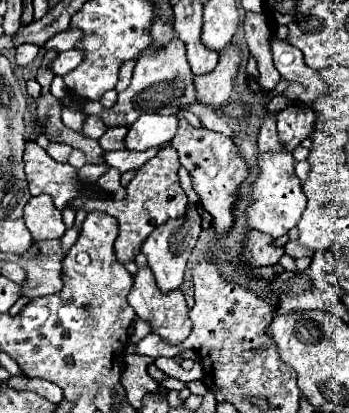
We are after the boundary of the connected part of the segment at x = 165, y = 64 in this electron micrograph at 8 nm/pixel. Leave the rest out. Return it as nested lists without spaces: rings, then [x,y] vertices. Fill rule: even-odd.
[[[174,39],[172,43],[168,43],[168,47],[156,51],[154,55],[140,57],[136,61],[132,83],[128,85],[128,89],[118,93],[114,107],[110,107],[110,109],[100,107],[96,117],[106,127],[122,127],[122,125],[128,127],[144,113],[160,111],[162,107],[180,107],[184,103],[194,103],[196,97],[194,97],[194,83],[192,81],[194,81],[194,77],[192,77],[192,71],[188,67],[188,61],[186,61],[184,43],[180,43],[180,39]]]

